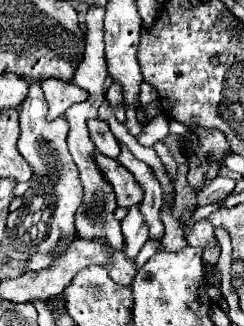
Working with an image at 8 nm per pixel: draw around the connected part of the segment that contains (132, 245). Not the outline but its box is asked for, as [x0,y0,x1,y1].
[122,204,148,258]

